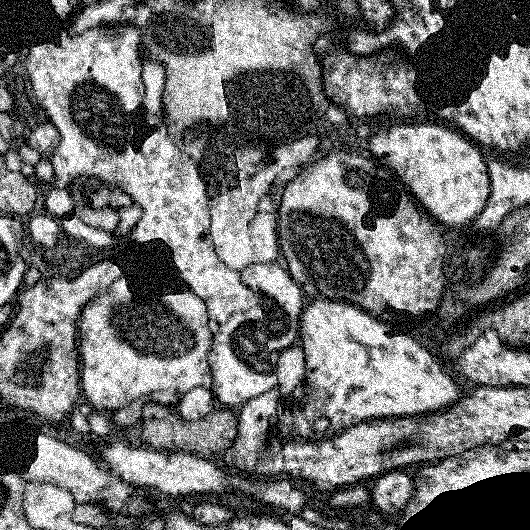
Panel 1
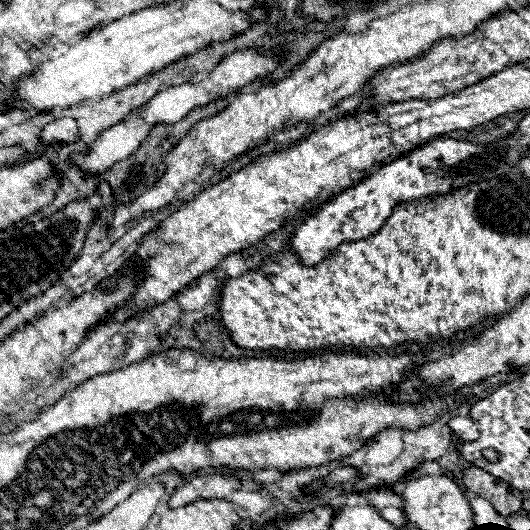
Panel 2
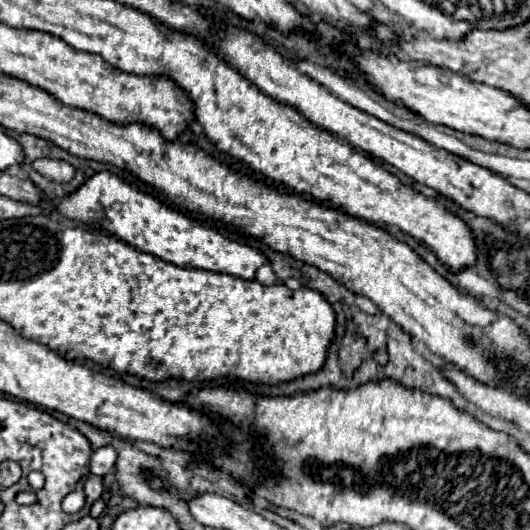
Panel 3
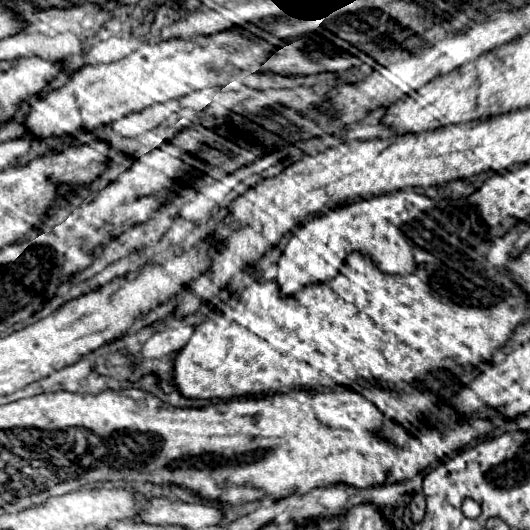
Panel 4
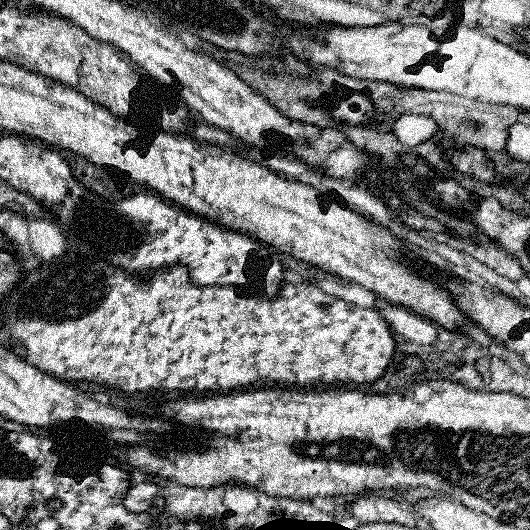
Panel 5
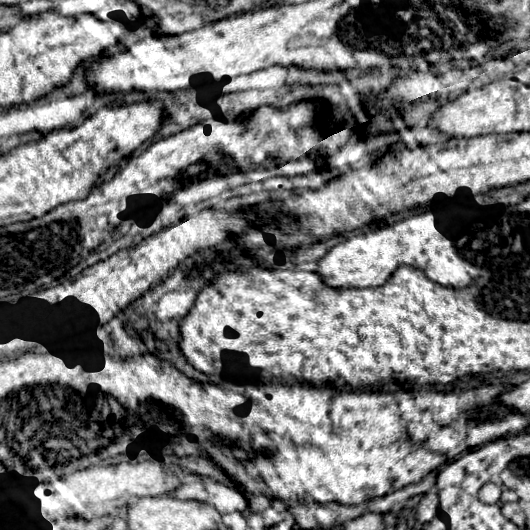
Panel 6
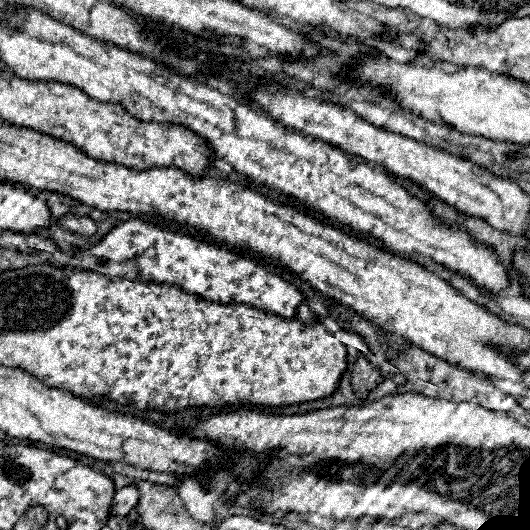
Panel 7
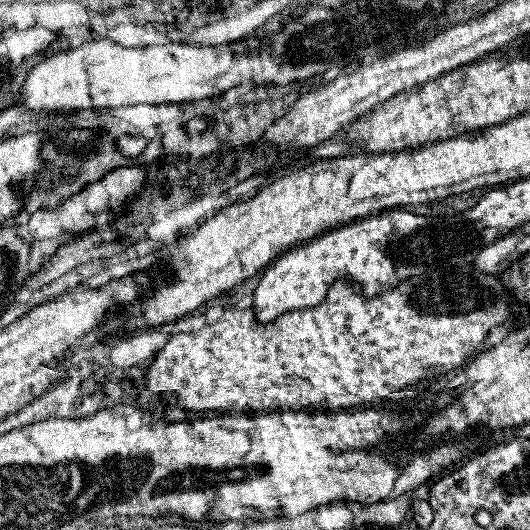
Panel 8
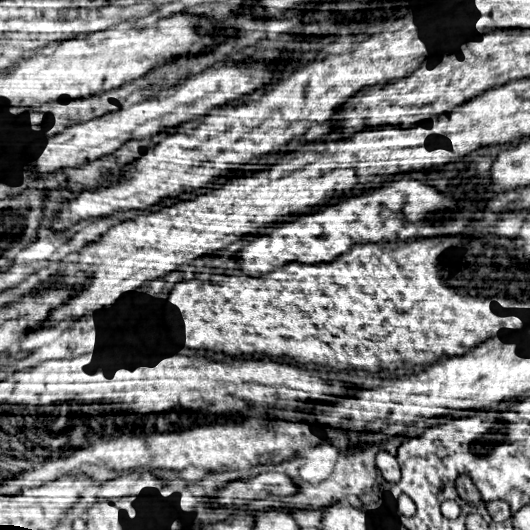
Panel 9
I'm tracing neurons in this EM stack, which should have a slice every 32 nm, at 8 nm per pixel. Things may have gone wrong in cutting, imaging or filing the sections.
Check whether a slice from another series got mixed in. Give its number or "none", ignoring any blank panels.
1

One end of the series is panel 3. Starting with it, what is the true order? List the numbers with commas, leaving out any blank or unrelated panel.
3, 7, 9, 2, 5, 8, 4, 6

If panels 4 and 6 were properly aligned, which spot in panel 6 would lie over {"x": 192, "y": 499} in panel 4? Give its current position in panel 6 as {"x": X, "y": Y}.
{"x": 217, "y": 481}

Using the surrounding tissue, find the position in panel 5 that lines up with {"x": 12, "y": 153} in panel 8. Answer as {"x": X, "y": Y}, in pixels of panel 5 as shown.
{"x": 528, "y": 141}

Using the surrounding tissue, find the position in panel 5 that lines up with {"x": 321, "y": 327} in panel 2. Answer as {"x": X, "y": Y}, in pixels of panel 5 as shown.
{"x": 275, "y": 364}

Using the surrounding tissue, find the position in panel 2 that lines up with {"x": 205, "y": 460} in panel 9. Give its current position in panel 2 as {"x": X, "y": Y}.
{"x": 273, "y": 462}

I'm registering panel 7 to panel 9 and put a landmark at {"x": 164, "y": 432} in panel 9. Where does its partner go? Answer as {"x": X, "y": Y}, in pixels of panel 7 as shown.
{"x": 344, "y": 481}

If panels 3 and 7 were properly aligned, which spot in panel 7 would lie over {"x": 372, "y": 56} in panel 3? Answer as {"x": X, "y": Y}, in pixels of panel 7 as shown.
{"x": 409, "y": 70}

